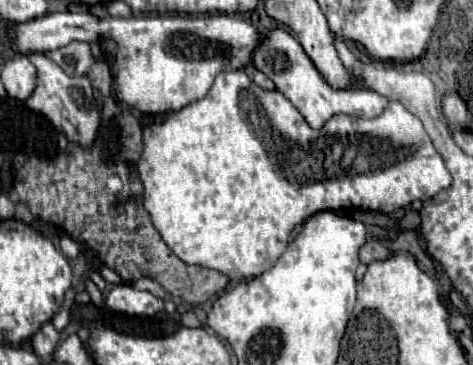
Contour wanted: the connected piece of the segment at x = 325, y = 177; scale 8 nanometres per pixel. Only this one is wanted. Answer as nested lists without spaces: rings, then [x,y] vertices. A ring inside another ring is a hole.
[[[235,69],[231,73],[219,73],[219,77],[215,77],[207,97],[169,113],[169,117],[159,123],[159,125],[151,125],[143,131],[143,155],[139,161],[139,175],[141,181],[145,185],[145,209],[151,215],[151,221],[155,225],[155,229],[161,233],[163,241],[169,245],[169,249],[183,259],[189,265],[199,265],[199,267],[207,267],[207,269],[217,269],[219,273],[227,275],[229,281],[243,281],[243,279],[251,279],[257,277],[261,273],[265,273],[267,269],[271,269],[271,265],[275,265],[275,261],[283,255],[283,249],[287,249],[289,243],[289,233],[293,231],[293,227],[297,223],[303,223],[307,217],[315,215],[317,211],[339,211],[339,209],[349,209],[349,207],[359,207],[359,209],[373,209],[373,211],[383,211],[383,213],[393,213],[405,205],[409,205],[415,199],[431,199],[435,197],[435,193],[439,193],[441,189],[451,185],[451,173],[447,171],[441,155],[435,151],[431,139],[427,137],[423,123],[419,121],[419,117],[415,117],[413,113],[409,113],[403,105],[399,105],[399,101],[389,101],[387,109],[375,117],[375,119],[361,119],[361,117],[349,117],[349,115],[335,115],[331,117],[321,129],[311,129],[307,125],[307,121],[303,119],[303,115],[291,105],[289,99],[285,99],[279,91],[265,91],[261,87],[257,87],[243,69]],[[243,105],[253,105],[259,111],[259,123],[253,123],[249,119],[249,113],[243,109]]]

